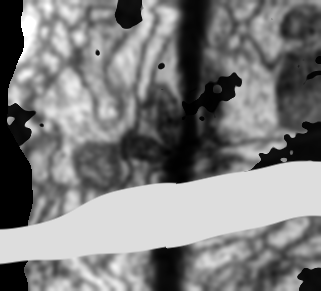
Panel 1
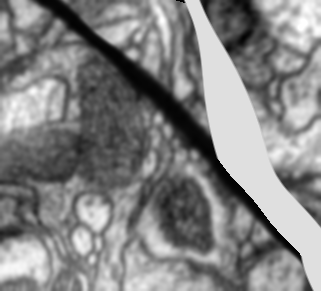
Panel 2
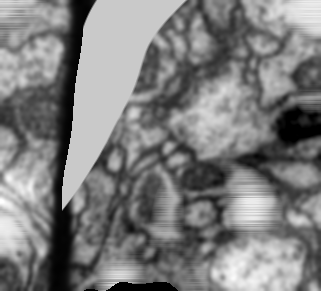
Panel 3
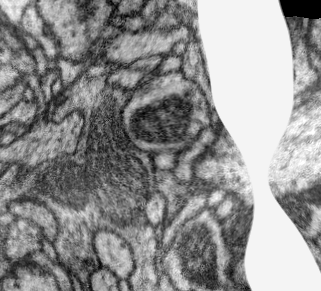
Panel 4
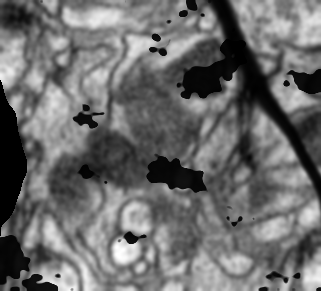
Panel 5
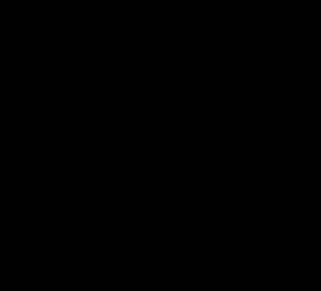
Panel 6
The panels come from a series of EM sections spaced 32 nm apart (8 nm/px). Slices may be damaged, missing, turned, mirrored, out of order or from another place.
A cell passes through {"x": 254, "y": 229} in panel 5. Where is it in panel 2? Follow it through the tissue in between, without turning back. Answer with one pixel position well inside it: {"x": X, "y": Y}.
{"x": 244, "y": 218}

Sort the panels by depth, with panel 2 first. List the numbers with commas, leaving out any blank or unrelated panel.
2, 4, 3, 5, 1

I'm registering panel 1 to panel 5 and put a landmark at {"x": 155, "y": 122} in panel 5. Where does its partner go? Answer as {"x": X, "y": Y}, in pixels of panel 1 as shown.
{"x": 170, "y": 127}

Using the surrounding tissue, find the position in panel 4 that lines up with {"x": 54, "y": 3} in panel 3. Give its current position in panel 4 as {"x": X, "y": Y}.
{"x": 85, "y": 76}

